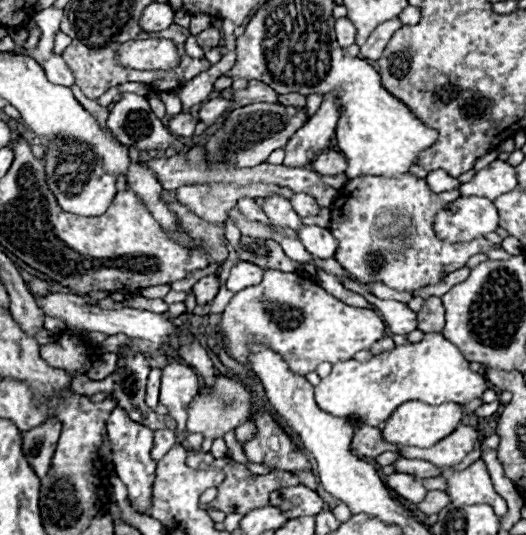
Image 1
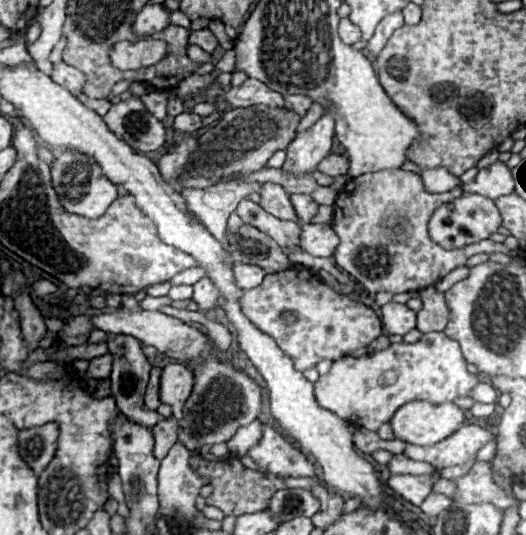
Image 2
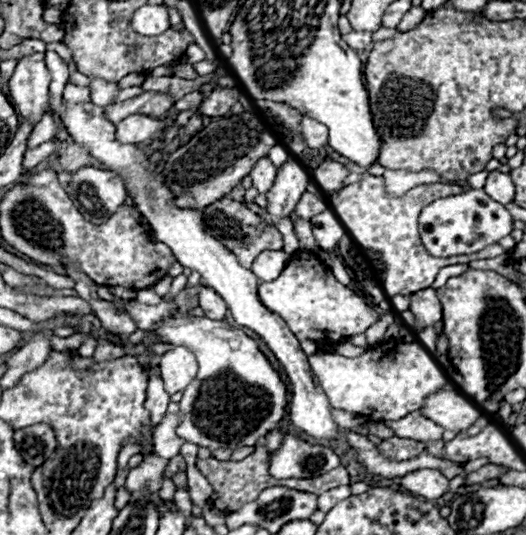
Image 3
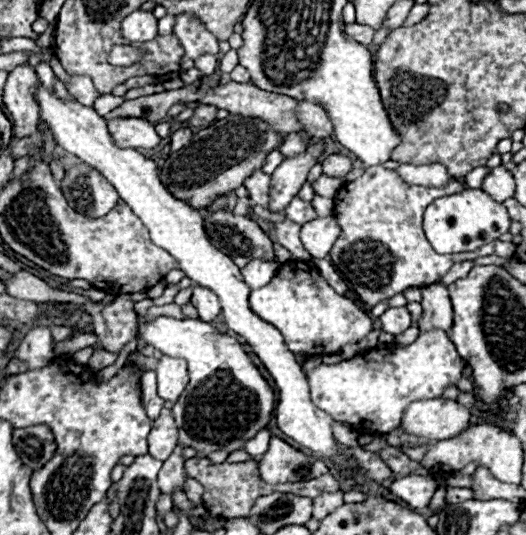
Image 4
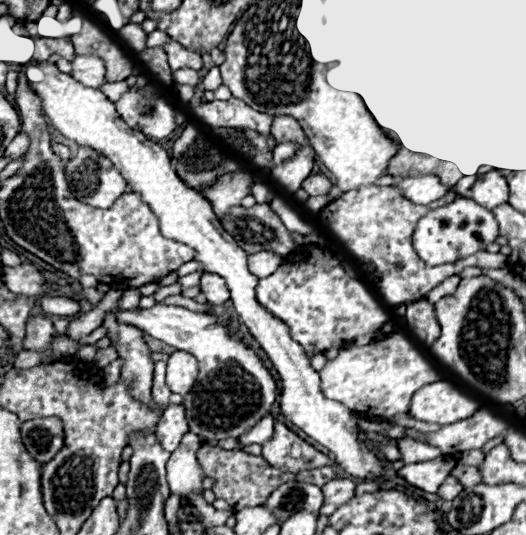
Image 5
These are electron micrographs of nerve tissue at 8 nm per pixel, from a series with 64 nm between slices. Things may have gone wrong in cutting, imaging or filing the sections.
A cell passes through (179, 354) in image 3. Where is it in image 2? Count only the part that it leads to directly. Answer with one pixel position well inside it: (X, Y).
(177, 382)

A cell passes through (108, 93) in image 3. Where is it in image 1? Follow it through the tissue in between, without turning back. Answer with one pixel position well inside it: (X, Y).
(57, 70)

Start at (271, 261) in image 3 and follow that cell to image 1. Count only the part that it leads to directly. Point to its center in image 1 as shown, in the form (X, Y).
(245, 274)

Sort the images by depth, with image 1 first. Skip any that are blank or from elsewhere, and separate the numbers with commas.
1, 2, 5, 4, 3

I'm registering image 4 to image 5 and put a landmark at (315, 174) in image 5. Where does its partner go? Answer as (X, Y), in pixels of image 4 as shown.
(333, 154)

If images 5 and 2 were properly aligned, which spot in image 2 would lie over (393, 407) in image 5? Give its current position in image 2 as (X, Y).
(381, 421)

